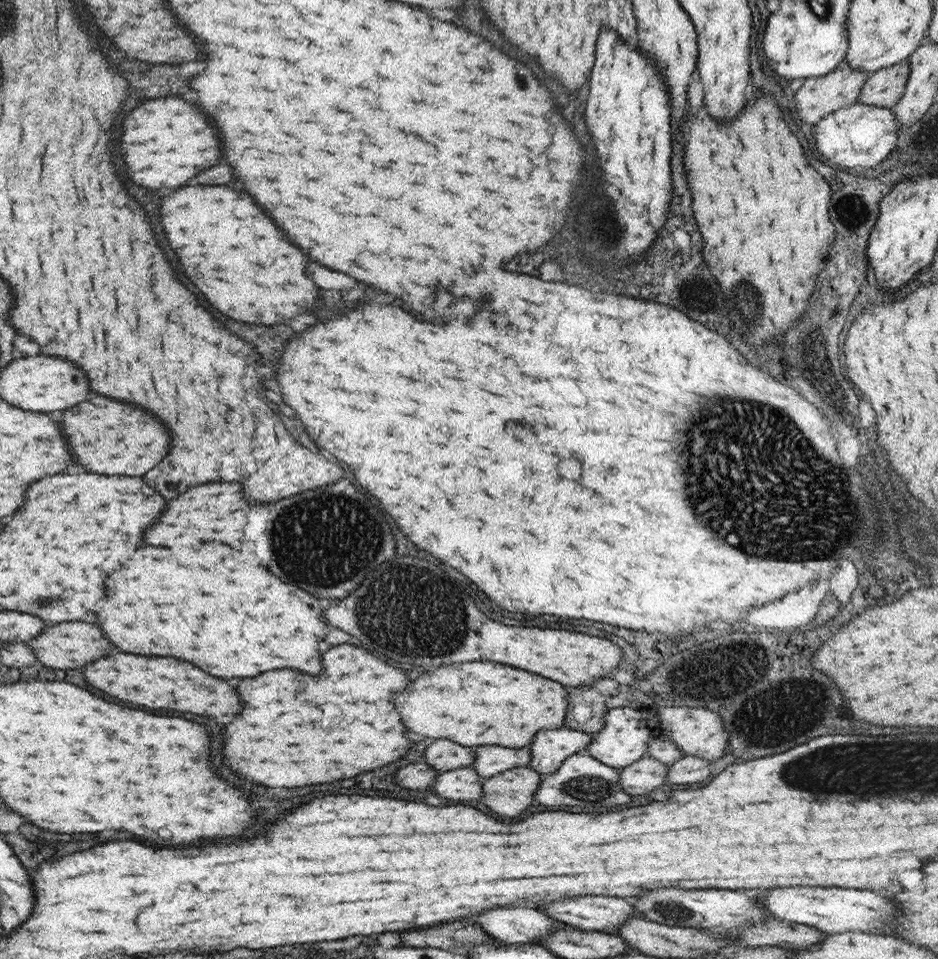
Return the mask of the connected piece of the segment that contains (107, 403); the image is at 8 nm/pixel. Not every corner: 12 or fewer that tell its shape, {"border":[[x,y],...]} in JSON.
{"border":[[105,396],[59,424],[77,464],[143,476],[172,444],[135,404]]}

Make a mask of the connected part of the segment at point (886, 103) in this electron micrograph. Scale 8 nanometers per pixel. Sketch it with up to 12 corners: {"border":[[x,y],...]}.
{"border":[[908,59],[868,73],[857,103],[891,109]]}

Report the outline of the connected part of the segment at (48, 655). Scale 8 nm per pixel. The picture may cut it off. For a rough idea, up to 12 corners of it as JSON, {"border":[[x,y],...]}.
{"border":[[89,622],[47,624],[27,641],[48,670],[113,652]]}

